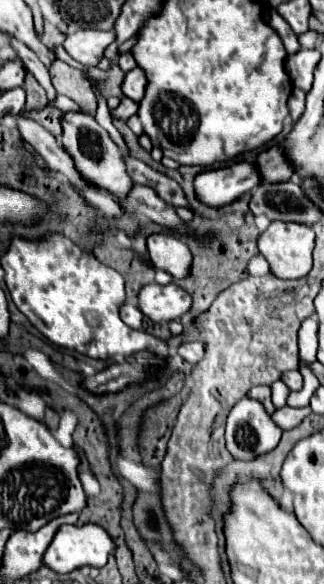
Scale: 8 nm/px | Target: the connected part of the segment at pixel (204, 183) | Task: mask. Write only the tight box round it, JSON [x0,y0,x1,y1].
[194,161,260,207]

